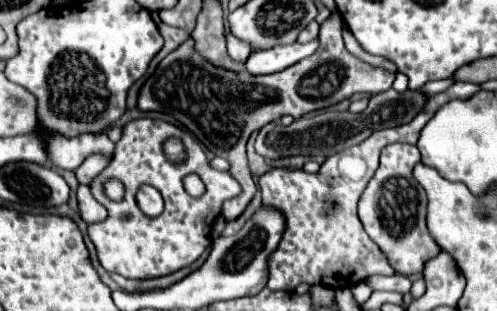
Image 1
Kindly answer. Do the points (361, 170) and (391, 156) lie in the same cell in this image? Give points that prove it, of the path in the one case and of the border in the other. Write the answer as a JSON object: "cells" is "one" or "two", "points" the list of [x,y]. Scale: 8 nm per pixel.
{"cells":"two","points":[[357,210],[362,193],[366,190],[370,179],[372,179],[376,169],[379,167],[381,150],[386,145],[397,142],[417,145]]}

